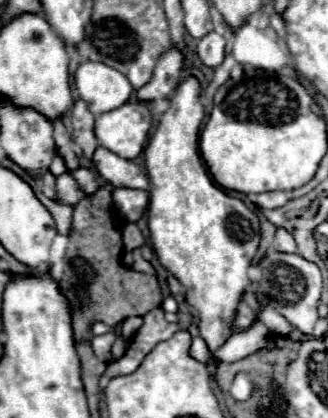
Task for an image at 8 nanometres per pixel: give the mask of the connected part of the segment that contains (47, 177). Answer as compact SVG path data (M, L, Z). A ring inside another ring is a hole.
M46 171L44 173L44 177L40 179L40 191L48 197L48 199L52 199L52 201L56 201L58 197L56 197L56 189L55 189L56 177L52 177L50 171Z

